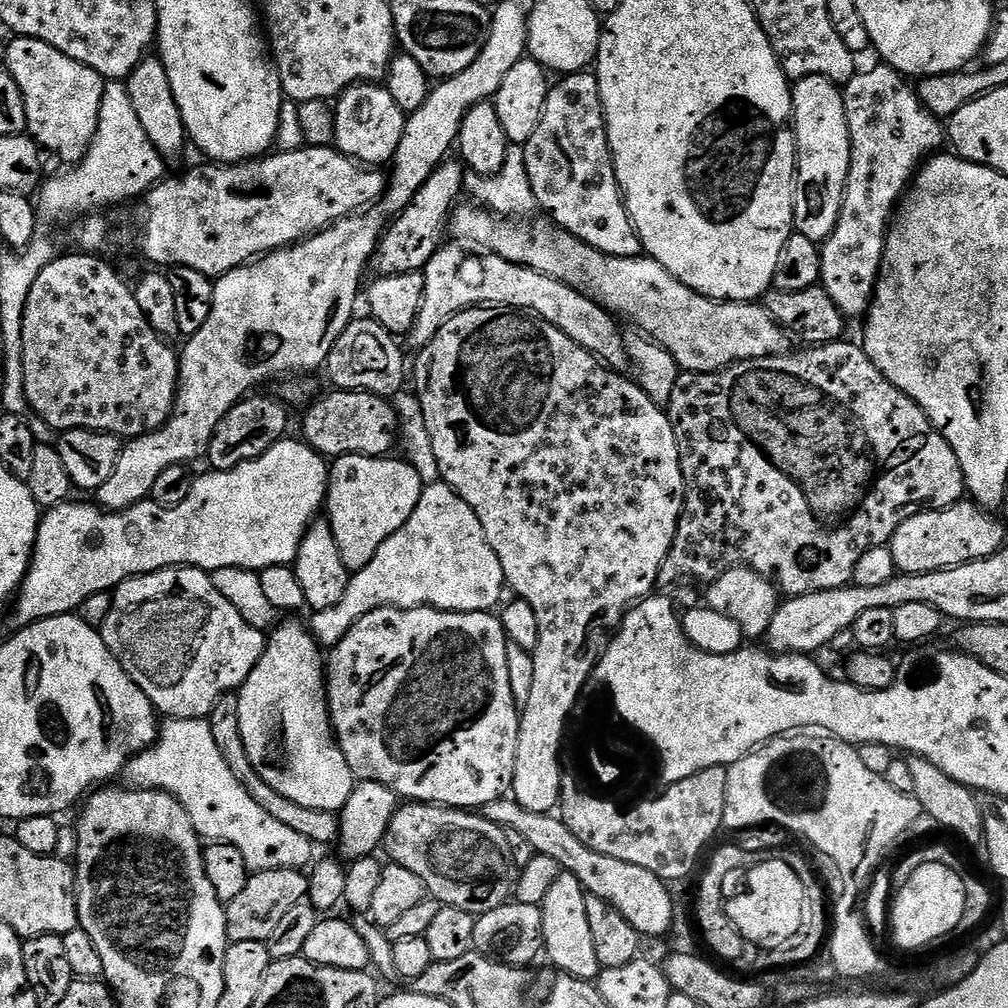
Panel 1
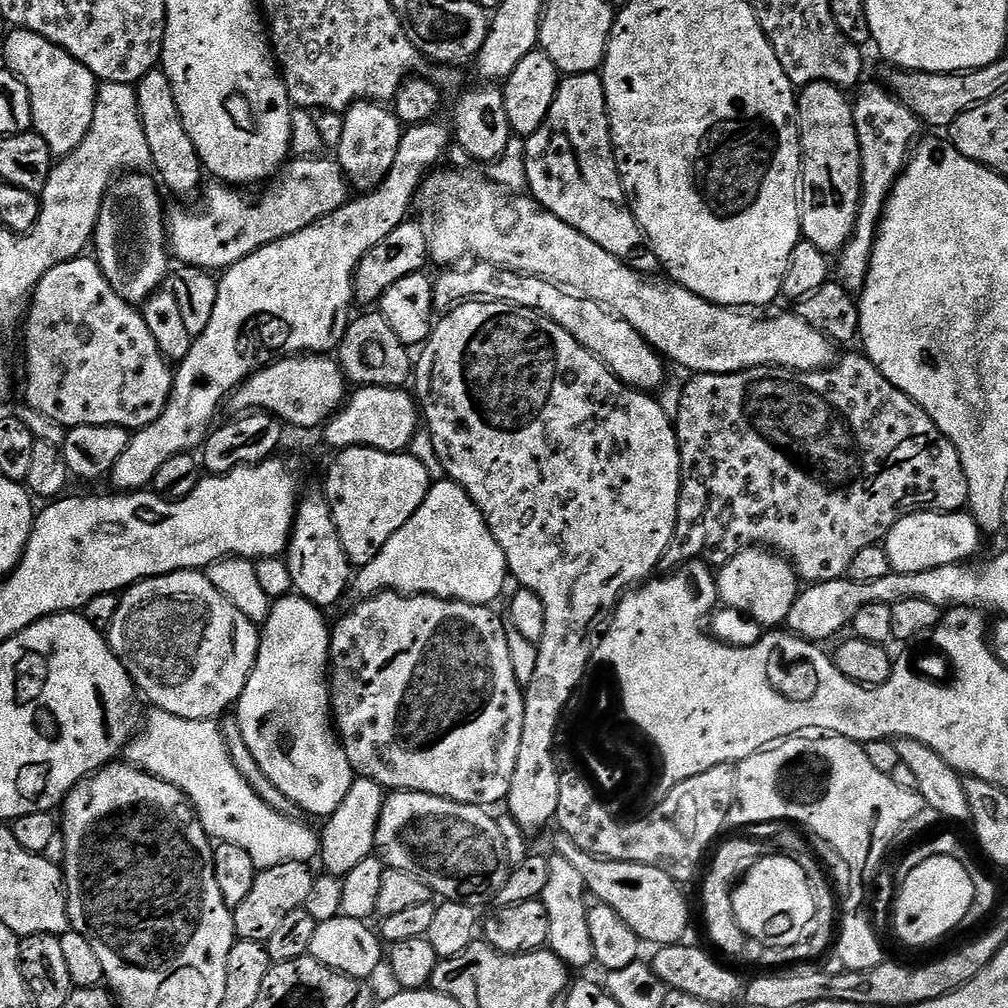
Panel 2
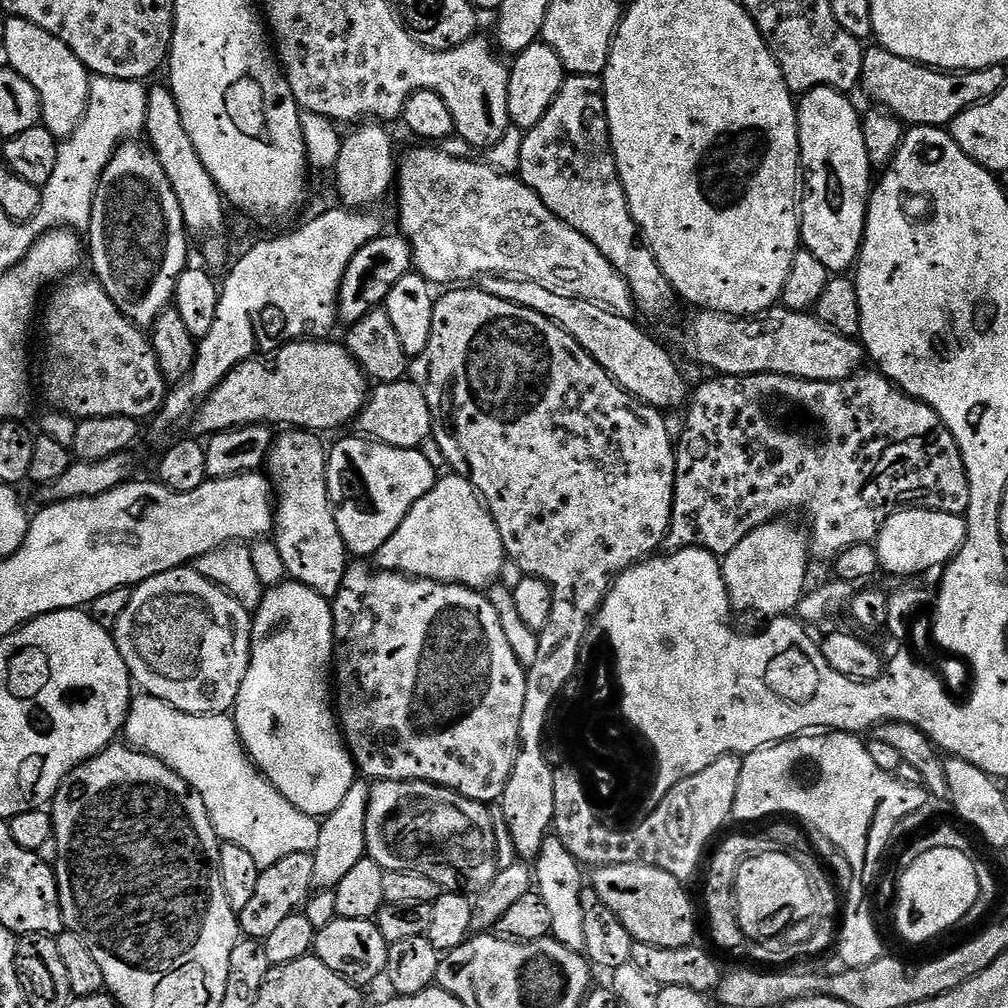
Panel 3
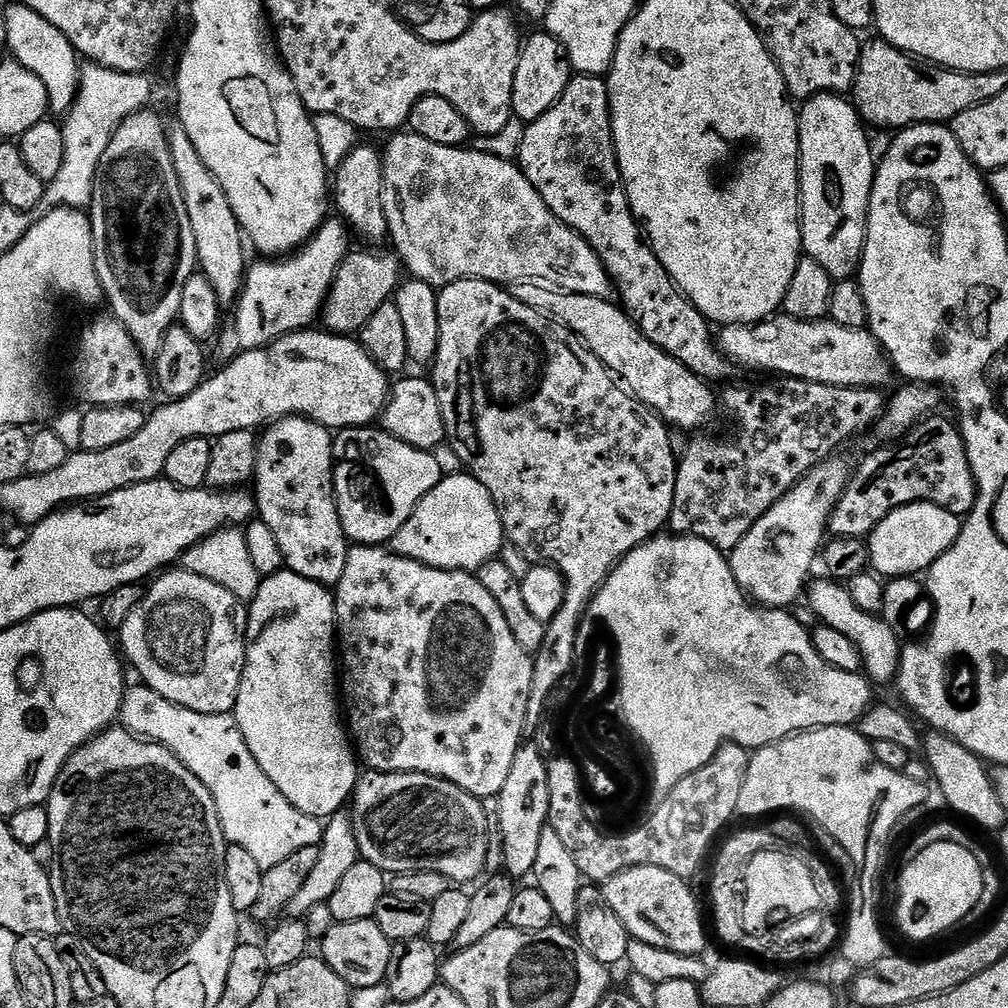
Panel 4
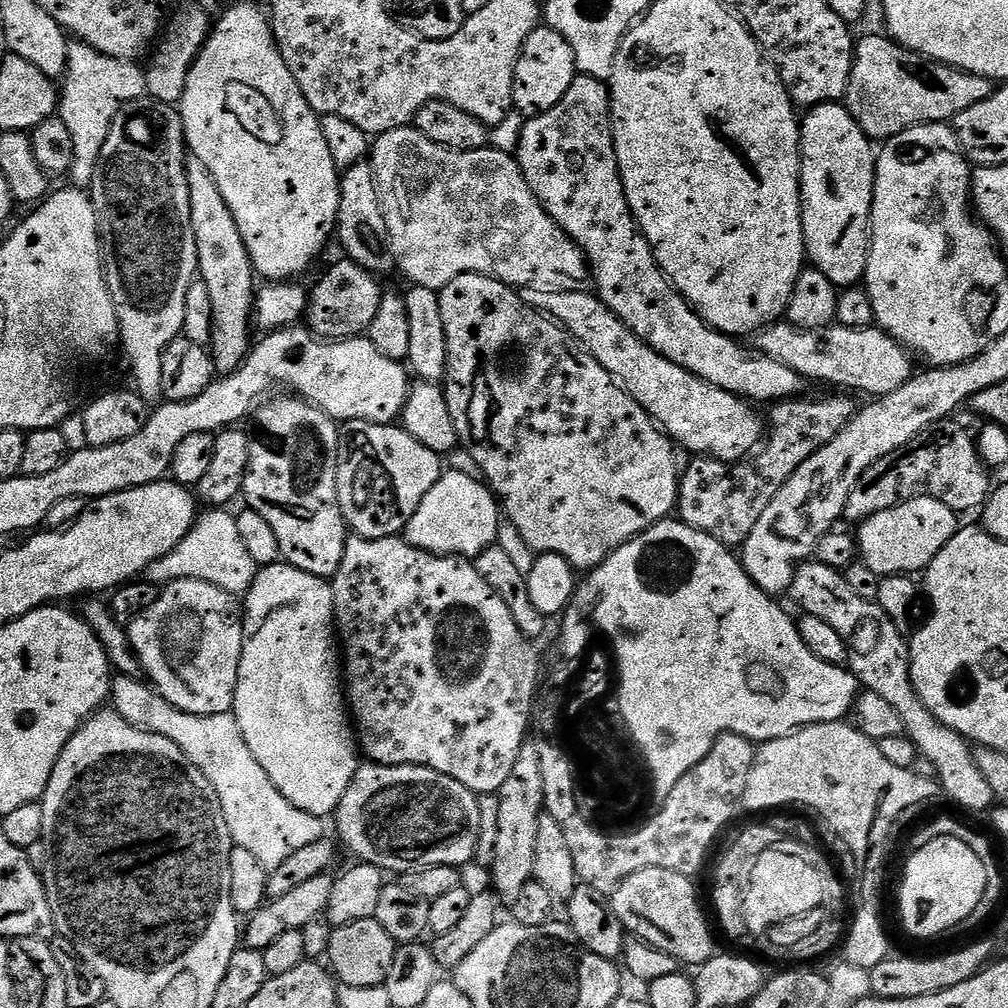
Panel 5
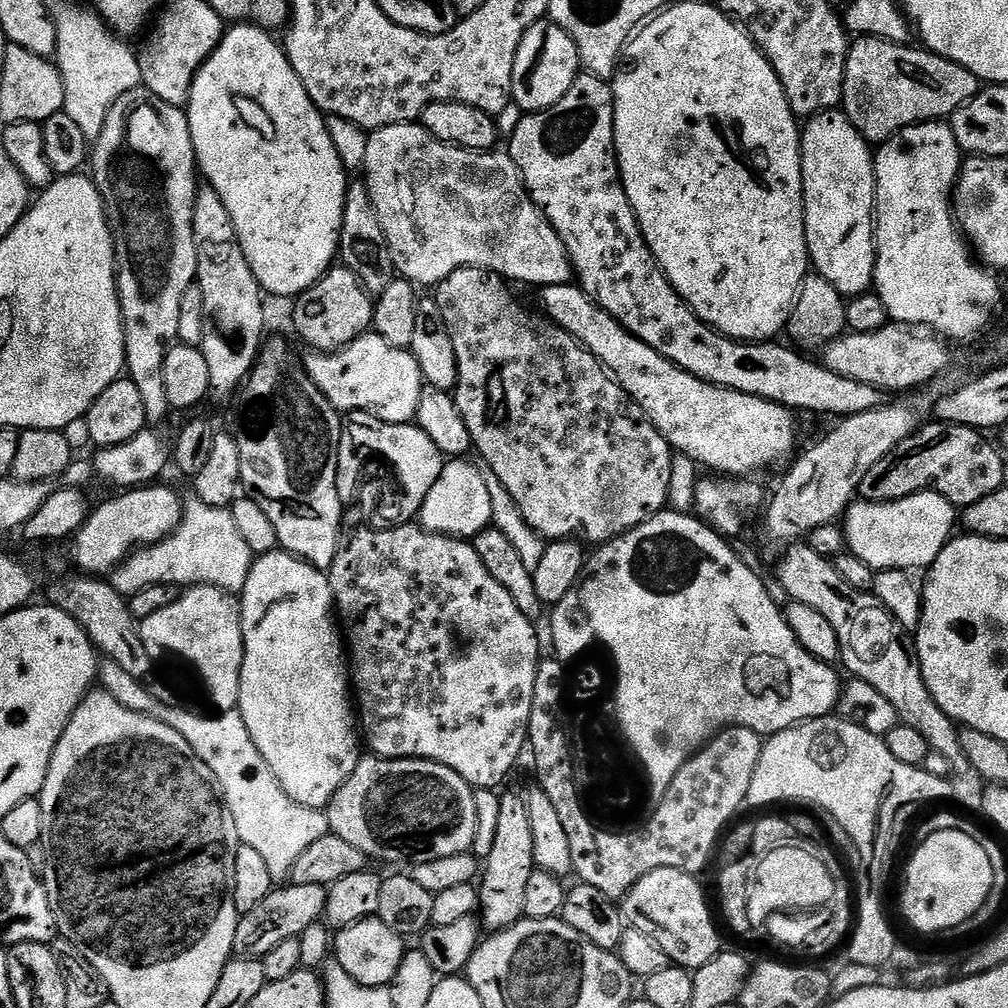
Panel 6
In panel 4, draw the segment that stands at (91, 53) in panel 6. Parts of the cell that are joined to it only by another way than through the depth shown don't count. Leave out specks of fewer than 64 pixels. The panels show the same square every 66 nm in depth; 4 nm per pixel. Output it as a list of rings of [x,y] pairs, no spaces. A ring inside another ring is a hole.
[[[91,62],[81,67],[76,100],[62,120],[66,158],[62,158],[58,178],[47,181],[43,203],[45,209],[62,207],[84,210],[91,205],[94,178],[102,162],[102,154],[106,154],[106,146],[110,146],[110,138],[127,116],[149,107],[152,84],[148,78],[144,74],[110,70]]]

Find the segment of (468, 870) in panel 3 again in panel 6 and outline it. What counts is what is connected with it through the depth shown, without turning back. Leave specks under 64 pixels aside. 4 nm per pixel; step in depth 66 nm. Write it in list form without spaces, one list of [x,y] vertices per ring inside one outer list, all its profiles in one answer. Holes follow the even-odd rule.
[[[371,754],[365,755],[356,763],[356,768],[350,774],[350,778],[346,778],[346,782],[342,782],[338,794],[334,794],[334,798],[329,802],[326,815],[331,835],[343,838],[345,842],[350,842],[350,846],[362,850],[362,854],[368,857],[369,861],[385,860],[388,864],[400,864],[405,860],[405,865],[408,866],[422,862],[434,862],[434,858],[451,858],[454,854],[471,852],[474,834],[478,826],[478,814],[474,810],[474,789],[457,772],[450,770],[450,766],[439,764],[433,760],[386,760],[382,756]]]

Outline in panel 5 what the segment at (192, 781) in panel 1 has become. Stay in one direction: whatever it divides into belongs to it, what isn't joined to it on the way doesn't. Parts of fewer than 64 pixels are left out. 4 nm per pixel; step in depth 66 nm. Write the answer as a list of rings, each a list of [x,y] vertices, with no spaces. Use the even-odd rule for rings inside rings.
[[[123,674],[113,675],[110,704],[126,722],[144,732],[170,738],[184,751],[186,758],[210,778],[222,802],[233,845],[250,850],[264,868],[271,870],[282,866],[290,854],[310,846],[310,842],[318,842],[325,835],[321,817],[306,814],[282,798],[274,782],[270,782],[270,774],[266,774],[266,770],[258,766],[258,758],[249,753],[250,746],[241,738],[242,730],[235,718],[201,718],[198,714],[186,714],[166,702],[151,683]]]

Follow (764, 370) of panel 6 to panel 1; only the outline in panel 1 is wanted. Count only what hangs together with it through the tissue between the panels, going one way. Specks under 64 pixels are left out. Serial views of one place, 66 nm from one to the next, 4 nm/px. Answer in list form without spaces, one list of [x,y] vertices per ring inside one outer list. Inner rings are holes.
[[[585,70],[583,72],[570,72],[559,77],[560,80],[551,85],[548,89],[548,97],[544,103],[542,110],[542,118],[538,122],[538,130],[534,130],[534,138],[530,138],[528,143],[524,145],[524,153],[526,154],[526,174],[530,178],[530,186],[536,195],[536,202],[539,211],[545,212],[551,223],[555,227],[564,229],[565,232],[576,236],[582,242],[586,242],[591,248],[597,248],[599,252],[604,252],[607,256],[638,256],[641,255],[640,235],[636,232],[636,228],[632,225],[632,220],[628,216],[628,206],[624,203],[624,196],[620,192],[620,184],[616,181],[616,171],[612,165],[612,151],[608,148],[608,128],[604,125],[604,107],[602,106],[602,98],[600,97],[600,87],[598,86],[598,78],[595,71]]]

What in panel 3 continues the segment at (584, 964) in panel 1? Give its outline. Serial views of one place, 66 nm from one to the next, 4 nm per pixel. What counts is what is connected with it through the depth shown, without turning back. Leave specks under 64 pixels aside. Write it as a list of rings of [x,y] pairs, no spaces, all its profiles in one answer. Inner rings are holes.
[[[549,834],[542,842],[540,855],[534,861],[534,888],[539,892],[542,902],[550,910],[551,939],[562,942],[570,950],[583,953],[586,946],[582,919],[582,890],[586,886],[586,876],[583,876],[582,865],[562,846],[562,842],[554,834]]]

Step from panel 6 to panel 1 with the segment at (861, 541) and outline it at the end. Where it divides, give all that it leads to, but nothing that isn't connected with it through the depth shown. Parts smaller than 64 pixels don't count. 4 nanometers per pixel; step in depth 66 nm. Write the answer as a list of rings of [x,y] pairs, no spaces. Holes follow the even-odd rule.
[[[961,502],[940,512],[919,512],[914,518],[902,522],[892,535],[890,547],[896,567],[906,574],[926,574],[971,560],[984,560],[1006,544],[1004,528],[996,519],[993,513],[984,511],[975,502]]]

